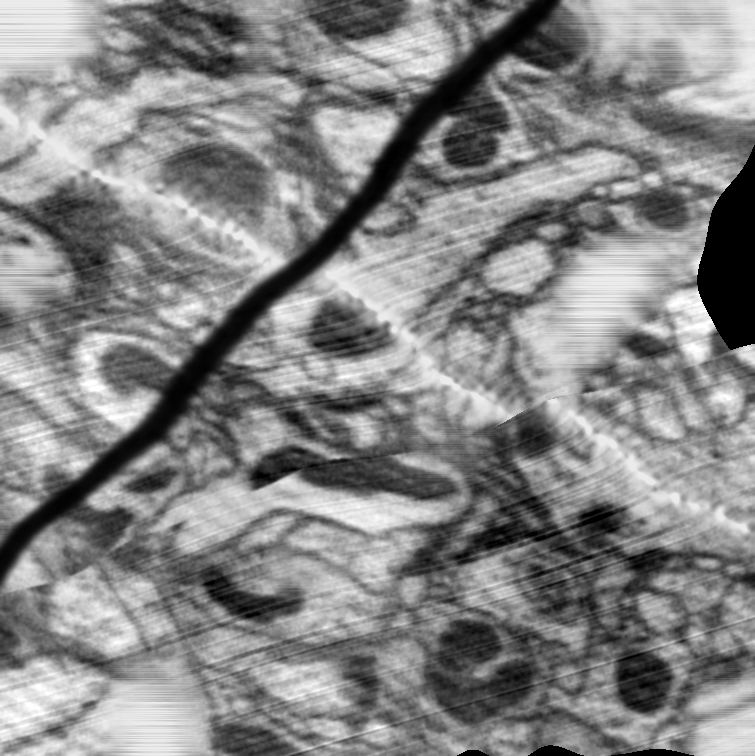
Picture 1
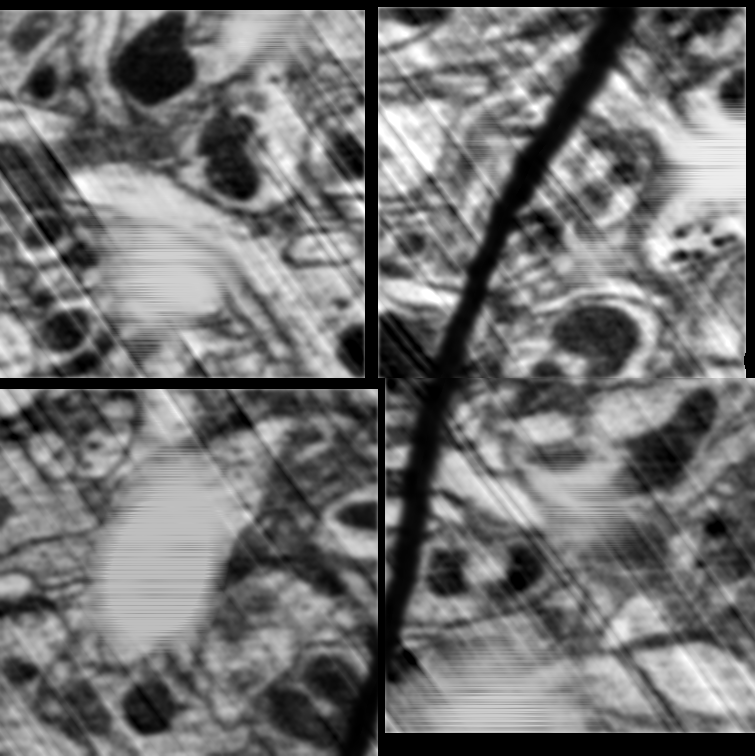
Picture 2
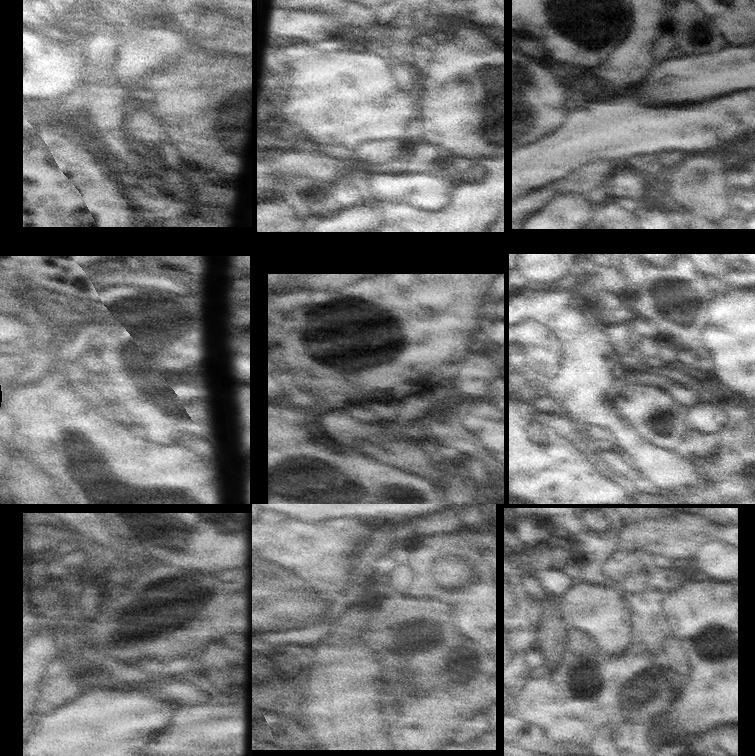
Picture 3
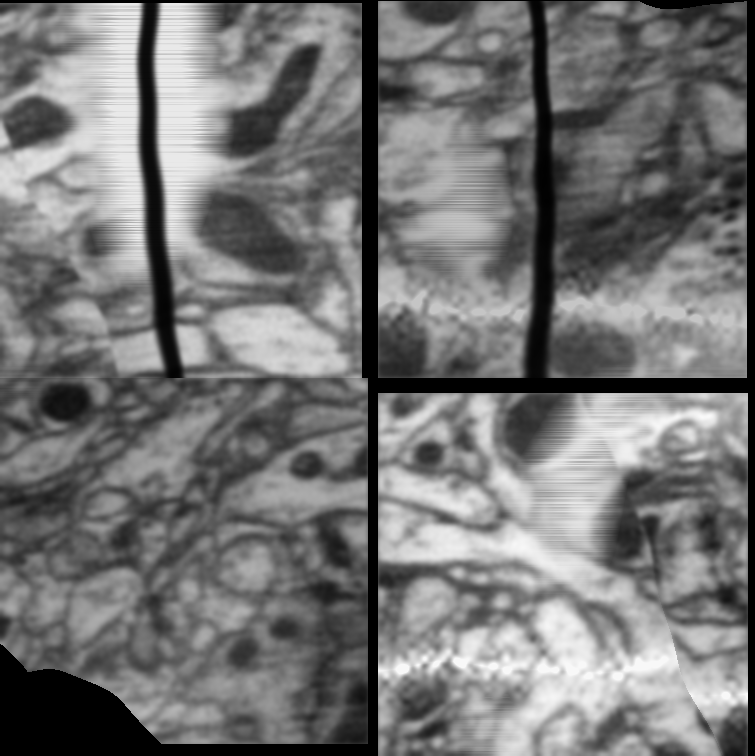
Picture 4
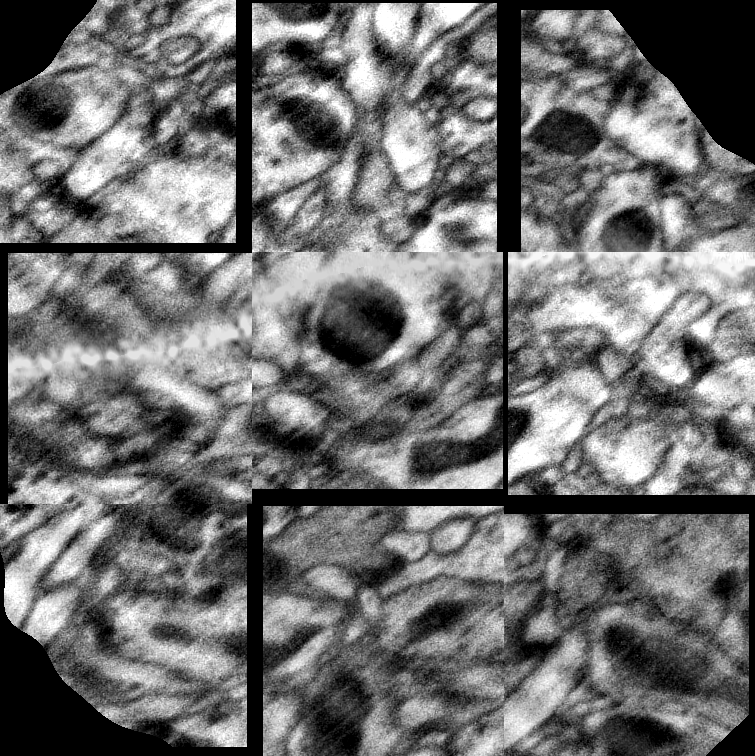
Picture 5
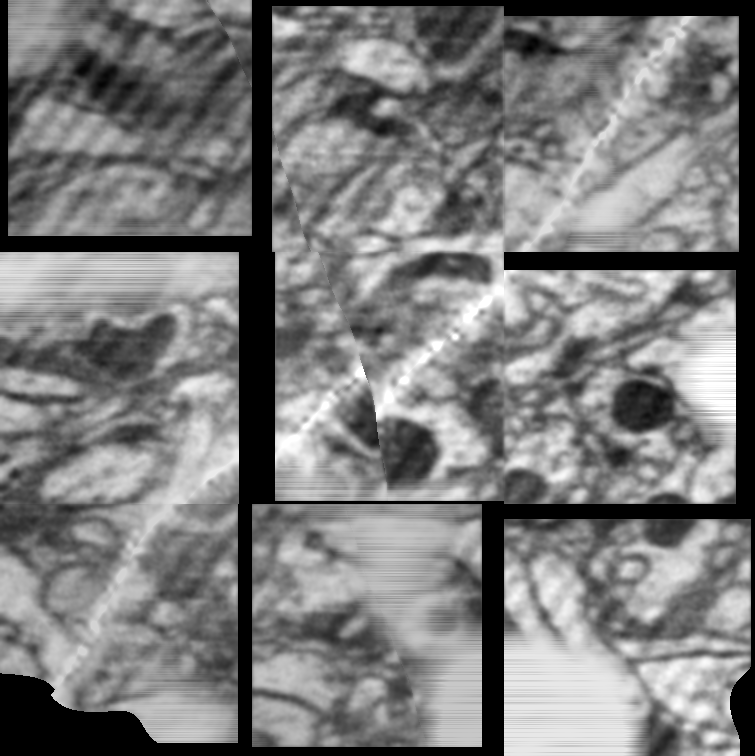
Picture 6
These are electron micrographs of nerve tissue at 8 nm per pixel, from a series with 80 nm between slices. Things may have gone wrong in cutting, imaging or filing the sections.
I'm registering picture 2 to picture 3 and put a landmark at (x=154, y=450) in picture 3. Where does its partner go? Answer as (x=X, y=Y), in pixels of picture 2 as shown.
(x=632, y=395)

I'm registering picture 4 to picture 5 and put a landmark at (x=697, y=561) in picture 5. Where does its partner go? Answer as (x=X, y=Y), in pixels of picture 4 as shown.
(x=249, y=688)

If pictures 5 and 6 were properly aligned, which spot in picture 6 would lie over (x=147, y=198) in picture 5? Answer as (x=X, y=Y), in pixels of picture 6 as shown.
(x=282, y=615)

